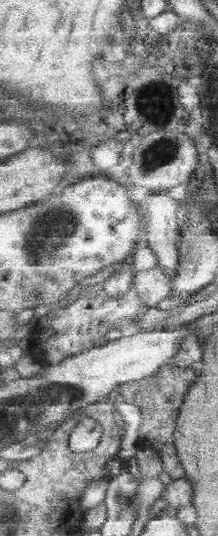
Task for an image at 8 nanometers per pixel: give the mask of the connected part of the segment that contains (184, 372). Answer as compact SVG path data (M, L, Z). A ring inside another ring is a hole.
M164 365L155 375L141 381L124 384L118 392L119 397L129 404L135 404L143 413L143 426L140 430L141 440L145 447L153 447L153 451L161 453L166 473L174 480L187 478L185 469L181 467L179 451L175 441L180 414L186 398L193 387L192 383L200 376L200 367L181 367L180 365Z

